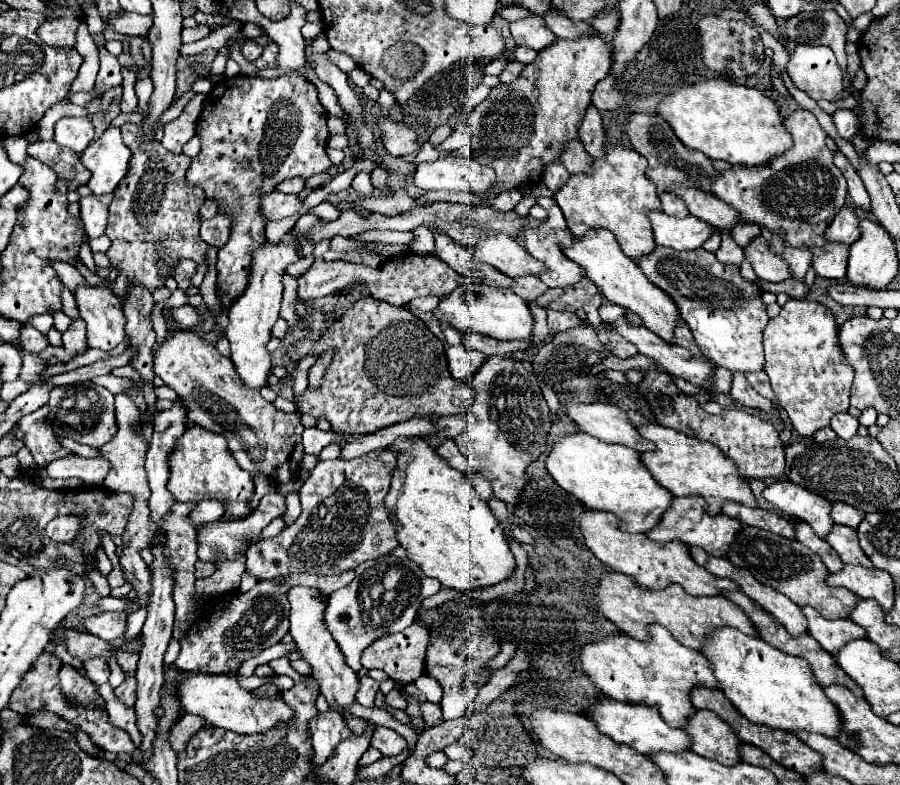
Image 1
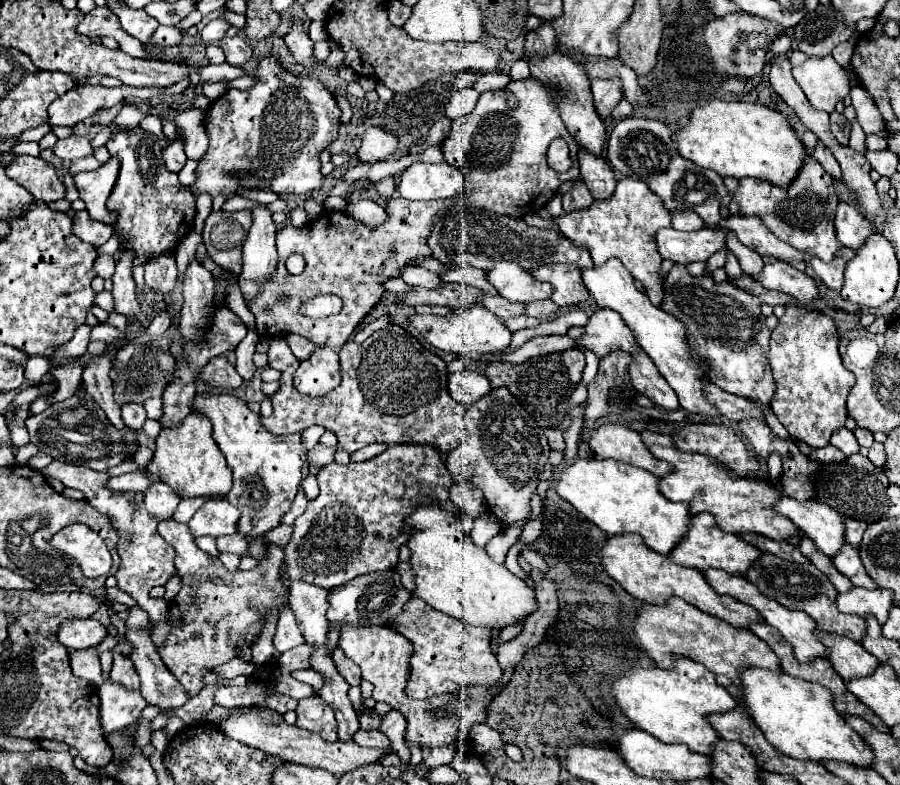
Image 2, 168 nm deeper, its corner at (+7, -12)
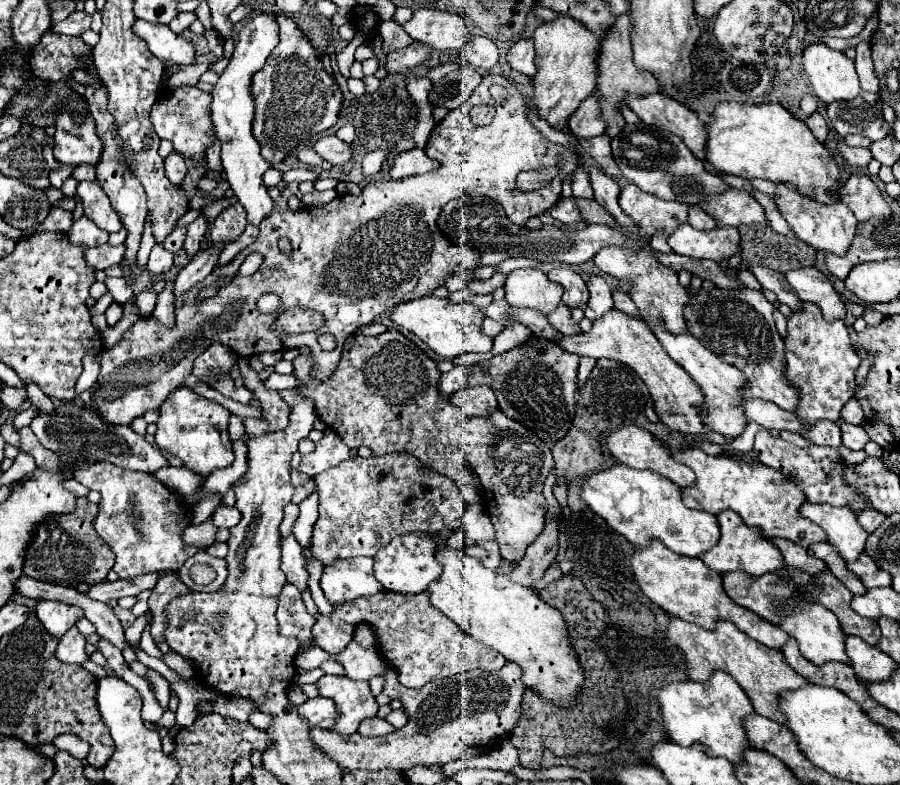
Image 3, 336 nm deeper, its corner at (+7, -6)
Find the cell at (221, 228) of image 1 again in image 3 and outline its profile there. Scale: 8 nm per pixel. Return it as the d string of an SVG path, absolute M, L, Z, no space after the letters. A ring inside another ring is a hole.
M240 203L224 209L216 221L212 223L212 229L210 229L210 239L212 243L230 243L230 241L236 241L242 231L246 229L246 213L244 213L244 207Z

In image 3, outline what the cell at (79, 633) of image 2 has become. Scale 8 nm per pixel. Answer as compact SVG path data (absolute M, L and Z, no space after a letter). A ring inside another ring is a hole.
M48 599L36 601L36 615L40 623L46 627L46 631L54 637L62 637L68 631L68 627L74 627L74 621L82 617L80 607Z

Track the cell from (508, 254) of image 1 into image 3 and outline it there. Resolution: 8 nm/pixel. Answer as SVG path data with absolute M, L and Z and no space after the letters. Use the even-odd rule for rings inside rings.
M518 269L506 277L506 303L512 307L536 309L544 315L562 303L560 285L552 283L540 269Z

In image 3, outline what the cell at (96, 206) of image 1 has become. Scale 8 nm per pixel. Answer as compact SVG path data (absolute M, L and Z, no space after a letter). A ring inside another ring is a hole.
M86 217L78 219L70 231L68 231L68 239L70 243L78 245L78 247L84 247L84 249L90 249L90 247L98 247L98 245L104 245L108 241L108 233L104 233L100 227L92 225Z

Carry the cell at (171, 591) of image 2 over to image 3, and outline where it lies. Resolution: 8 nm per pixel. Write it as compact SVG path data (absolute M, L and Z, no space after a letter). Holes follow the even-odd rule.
M148 669L148 679L154 685L154 697L158 699L160 707L164 711L168 711L168 701L170 701L170 685L168 685L168 681L160 673L156 673L154 669Z

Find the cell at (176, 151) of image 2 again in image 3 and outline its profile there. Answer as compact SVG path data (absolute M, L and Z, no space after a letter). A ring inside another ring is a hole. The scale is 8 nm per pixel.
M170 153L164 163L166 163L166 177L170 179L172 185L180 187L184 177L186 177L186 169L188 169L184 157L180 157L178 153Z

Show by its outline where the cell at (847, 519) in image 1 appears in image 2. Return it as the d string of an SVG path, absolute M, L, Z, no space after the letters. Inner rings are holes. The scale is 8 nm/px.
M846 519L844 521L844 537L846 537L846 543L858 547L862 535L864 535L864 529L866 529L866 523L860 523L860 521L854 521L854 519Z

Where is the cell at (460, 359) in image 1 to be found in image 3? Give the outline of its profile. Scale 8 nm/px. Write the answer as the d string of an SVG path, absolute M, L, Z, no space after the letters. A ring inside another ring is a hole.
M486 385L468 387L468 389L458 391L452 397L452 403L456 407L460 407L464 411L464 415L468 415L468 417L486 417L494 409L498 409L498 401L496 401L492 389L488 389Z

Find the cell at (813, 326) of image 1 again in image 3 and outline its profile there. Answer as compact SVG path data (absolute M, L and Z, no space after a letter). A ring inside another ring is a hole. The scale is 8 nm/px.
M804 303L800 313L792 313L788 319L786 343L786 379L800 389L800 407L796 415L810 425L818 419L840 419L840 409L854 397L856 381L854 373L860 365L860 357L850 343L844 321L824 321L820 309L812 303Z

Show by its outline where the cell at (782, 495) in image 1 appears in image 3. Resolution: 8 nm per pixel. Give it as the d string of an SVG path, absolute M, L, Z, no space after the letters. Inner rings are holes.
M806 501L800 511L804 517L808 517L812 523L820 525L826 531L830 543L840 551L846 561L856 561L864 553L868 531L860 527L852 509L830 507L826 503L814 505Z

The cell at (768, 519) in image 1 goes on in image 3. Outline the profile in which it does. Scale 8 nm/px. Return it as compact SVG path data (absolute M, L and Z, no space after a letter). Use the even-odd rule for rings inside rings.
M772 539L772 543L782 551L784 559L788 561L788 567L794 567L794 569L802 569L806 573L820 573L820 571L826 571L826 563L812 557L806 549L802 549L800 545L788 541L788 539Z

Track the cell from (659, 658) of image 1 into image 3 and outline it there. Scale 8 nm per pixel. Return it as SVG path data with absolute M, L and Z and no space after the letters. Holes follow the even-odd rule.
M716 671L708 683L672 683L668 685L668 689L660 689L658 699L670 741L682 747L700 743L704 747L704 753L708 753L710 757L726 757L734 765L744 763L744 751L752 747L746 737L744 719L748 715L754 715L754 707L740 685L728 673Z

